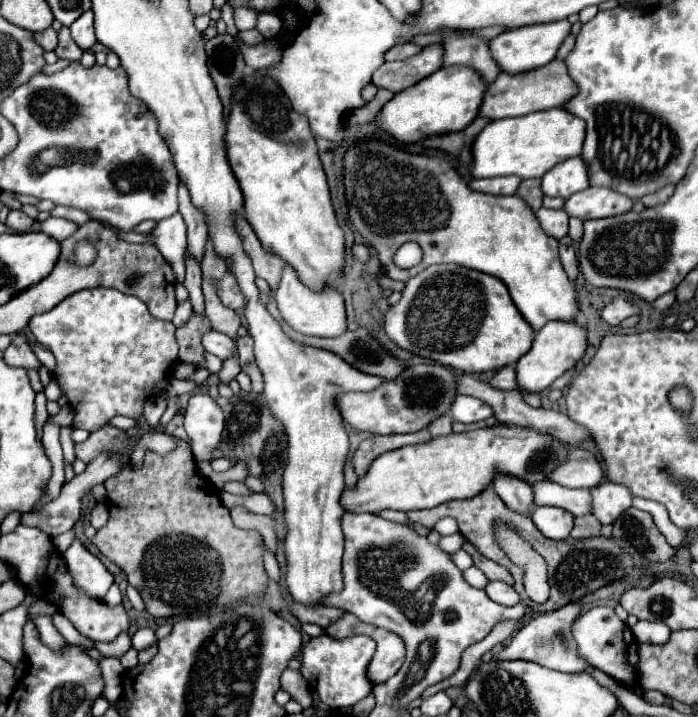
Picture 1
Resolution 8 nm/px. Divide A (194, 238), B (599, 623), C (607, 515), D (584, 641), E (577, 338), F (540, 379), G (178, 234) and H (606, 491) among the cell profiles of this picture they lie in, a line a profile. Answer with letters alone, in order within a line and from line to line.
A
B D
C H
E F
G

